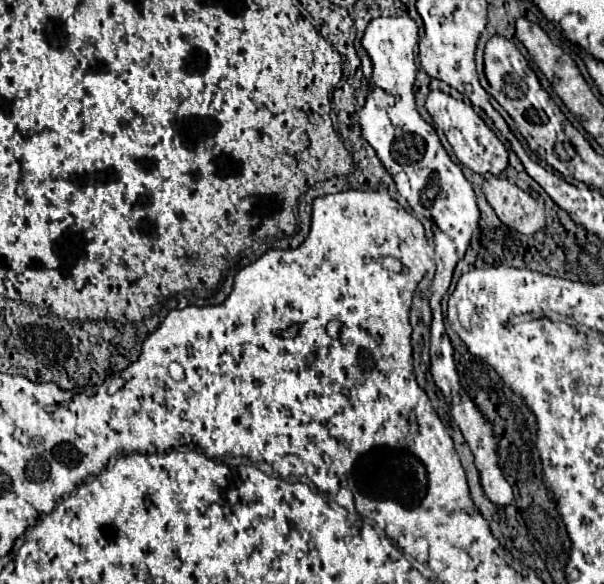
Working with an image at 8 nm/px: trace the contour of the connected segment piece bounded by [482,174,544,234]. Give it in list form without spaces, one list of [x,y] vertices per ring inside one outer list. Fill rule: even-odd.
[[[488,174],[482,186],[496,216],[522,234],[534,234],[544,226],[544,208],[514,182]]]

